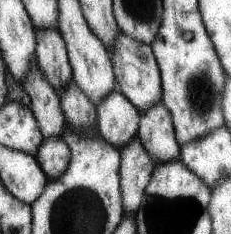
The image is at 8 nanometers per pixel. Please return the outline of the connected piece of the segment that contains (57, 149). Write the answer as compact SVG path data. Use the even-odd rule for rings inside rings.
M44 137L41 145L37 147L34 157L47 177L47 181L53 181L59 177L69 161L69 149L67 144L59 137Z

